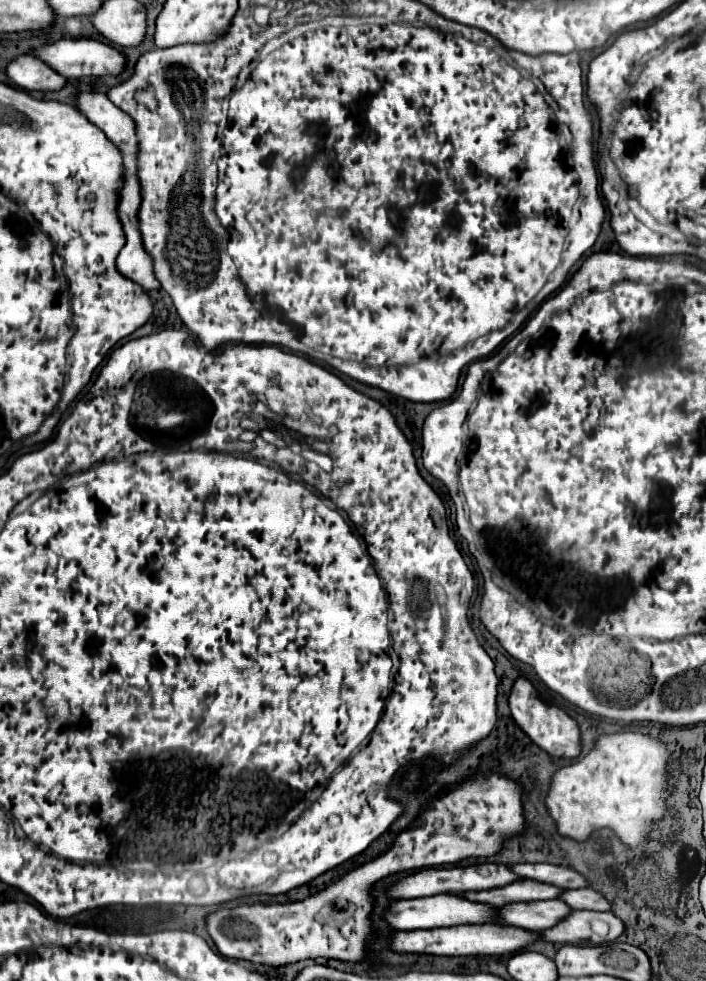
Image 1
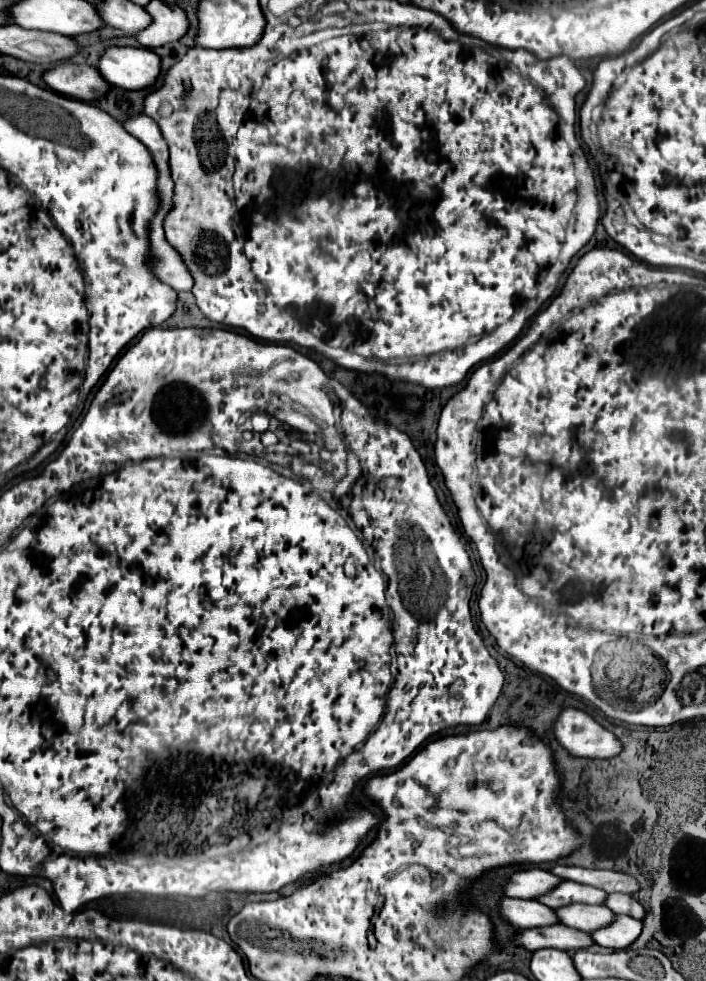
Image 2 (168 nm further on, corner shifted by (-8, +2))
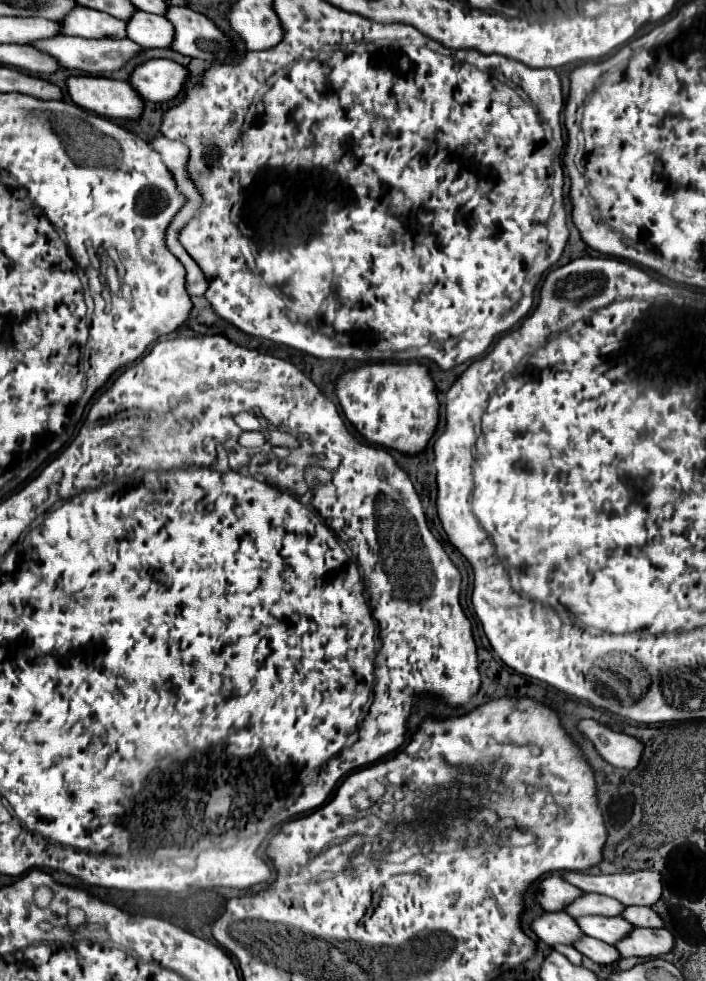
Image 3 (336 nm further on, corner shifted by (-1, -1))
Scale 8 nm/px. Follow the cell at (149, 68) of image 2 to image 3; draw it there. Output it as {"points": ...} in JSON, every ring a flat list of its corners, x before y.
{"points":[[154,58,134,68,128,78,128,84,140,94,142,100,166,102,172,100,184,88,186,76,188,70,180,64,172,60]]}

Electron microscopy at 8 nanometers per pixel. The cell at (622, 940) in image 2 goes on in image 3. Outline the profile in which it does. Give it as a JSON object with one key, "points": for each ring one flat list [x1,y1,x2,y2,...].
{"points":[[634,928,614,944,622,958,626,956,660,956,670,952,674,938,666,928]]}

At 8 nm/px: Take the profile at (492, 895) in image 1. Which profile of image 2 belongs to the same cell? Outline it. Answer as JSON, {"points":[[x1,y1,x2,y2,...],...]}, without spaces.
{"points":[[563,881,559,887,555,887,551,893,539,897,541,903,557,909,565,907,569,903,587,903,587,905,605,905,605,891,591,887,591,885,581,885,575,881]]}

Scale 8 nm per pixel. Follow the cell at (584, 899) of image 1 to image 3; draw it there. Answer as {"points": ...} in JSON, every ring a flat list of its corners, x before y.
{"points":[[626,906,620,914,624,920,628,920,632,926,644,926,644,928,662,928,662,920,646,906]]}

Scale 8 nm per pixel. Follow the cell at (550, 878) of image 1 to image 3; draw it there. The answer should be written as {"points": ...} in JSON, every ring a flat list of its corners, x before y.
{"points":[[564,872,562,878,582,892,598,892,616,898,624,906,652,906,662,894,662,882,658,872,630,872,630,874,586,874]]}

